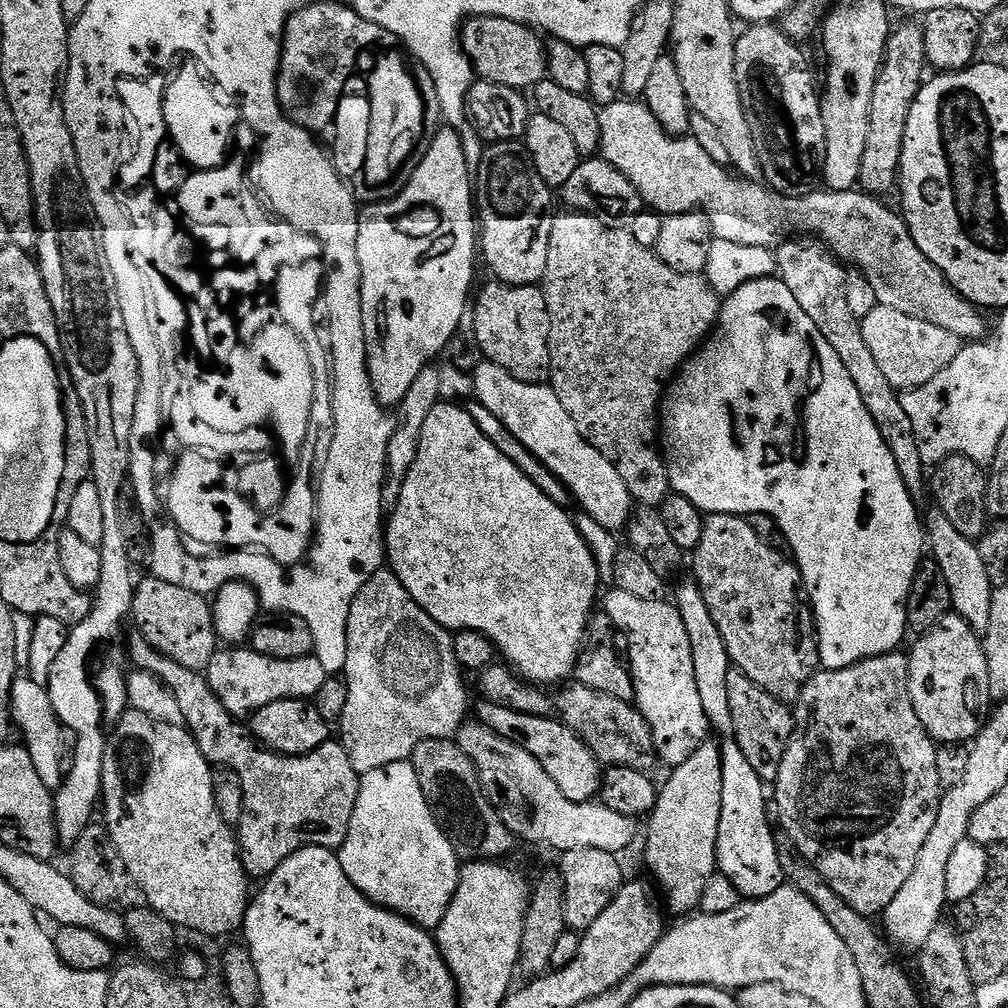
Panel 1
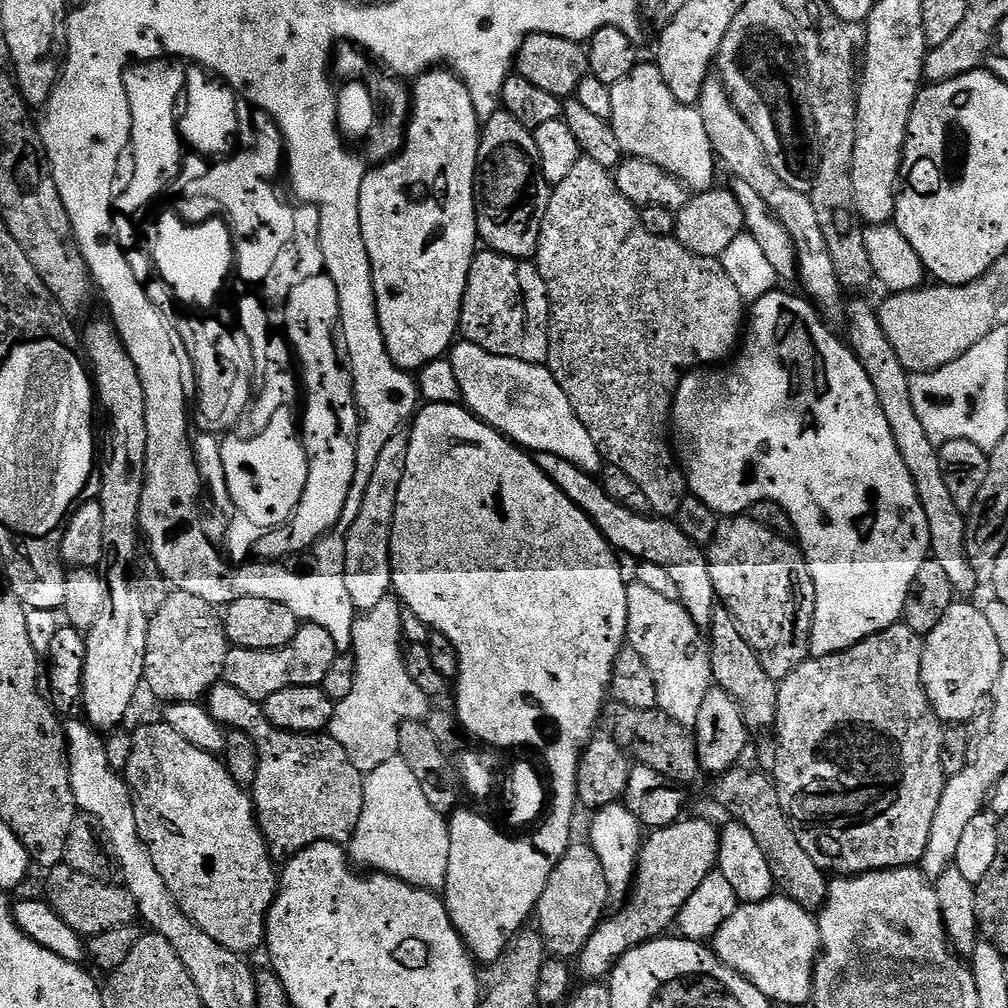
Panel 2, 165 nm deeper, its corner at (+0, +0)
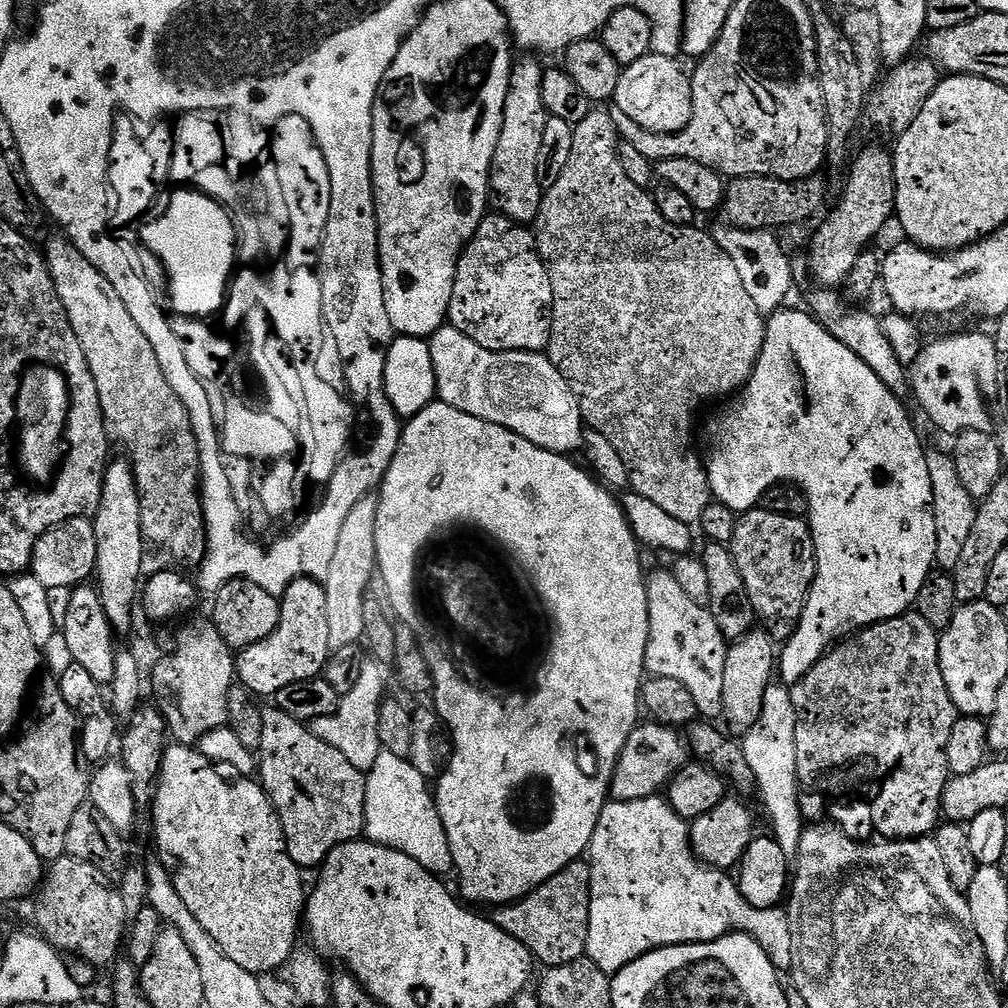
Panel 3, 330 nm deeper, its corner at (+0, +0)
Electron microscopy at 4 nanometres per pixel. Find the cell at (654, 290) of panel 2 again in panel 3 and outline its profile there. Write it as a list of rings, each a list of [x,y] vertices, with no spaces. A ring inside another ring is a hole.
[[[593,110],[589,116],[582,118],[582,122],[574,125],[572,133],[574,150],[570,150],[570,162],[566,162],[562,178],[558,178],[558,182],[554,182],[554,186],[545,191],[540,212],[534,221],[536,246],[540,249],[540,257],[548,265],[548,277],[552,283],[552,333],[548,339],[546,355],[574,390],[585,425],[591,431],[593,428],[603,443],[614,446],[614,450],[618,450],[622,457],[622,462],[626,462],[631,491],[642,498],[650,498],[650,502],[666,510],[666,514],[678,518],[678,522],[696,526],[702,518],[702,510],[706,510],[706,506],[714,500],[708,481],[708,469],[701,453],[700,456],[696,453],[696,444],[692,441],[692,431],[696,428],[696,411],[719,396],[728,396],[736,391],[739,393],[747,385],[762,354],[766,316],[758,310],[758,306],[754,306],[730,254],[726,254],[726,250],[718,246],[711,231],[703,232],[700,226],[683,228],[666,222],[666,218],[658,214],[658,206],[652,201],[651,195],[645,189],[634,186],[630,178],[626,178],[626,170],[622,170],[618,151],[621,138],[614,130],[607,111]]]

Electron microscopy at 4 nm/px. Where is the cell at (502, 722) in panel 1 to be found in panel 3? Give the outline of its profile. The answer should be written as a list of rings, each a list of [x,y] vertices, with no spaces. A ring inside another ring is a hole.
[[[655,722],[644,723],[637,723],[630,738],[626,738],[626,746],[622,746],[622,754],[612,775],[612,800],[638,802],[642,798],[663,793],[674,774],[678,774],[678,770],[682,770],[689,763],[690,749],[685,737],[681,733],[679,736],[675,727]]]

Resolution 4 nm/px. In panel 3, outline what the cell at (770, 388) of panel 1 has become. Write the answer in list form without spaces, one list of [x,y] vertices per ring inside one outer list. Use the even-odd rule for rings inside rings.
[[[791,306],[777,310],[767,317],[764,325],[764,345],[760,361],[756,364],[751,378],[748,379],[742,395],[739,397],[740,409],[728,408],[717,420],[708,424],[708,456],[706,452],[706,467],[708,481],[715,503],[730,506],[737,514],[751,512],[760,502],[761,493],[776,485],[791,485],[800,489],[808,499],[806,519],[812,530],[812,541],[816,547],[816,577],[808,592],[808,600],[802,610],[802,618],[789,640],[783,641],[778,652],[778,676],[785,685],[796,684],[809,670],[821,660],[837,642],[843,641],[849,634],[857,630],[869,628],[883,620],[902,616],[915,605],[918,590],[922,590],[922,582],[934,571],[936,564],[936,523],[932,509],[932,483],[930,482],[930,466],[928,452],[904,409],[905,401],[890,390],[890,386],[882,383],[882,378],[854,354],[838,338],[834,338],[807,311],[795,312]]]

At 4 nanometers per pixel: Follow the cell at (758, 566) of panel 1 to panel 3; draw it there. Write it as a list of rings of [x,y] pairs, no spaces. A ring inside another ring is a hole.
[[[757,506],[737,519],[730,547],[734,562],[738,566],[738,572],[742,574],[742,582],[746,586],[746,594],[755,619],[759,623],[760,620],[764,623],[761,624],[763,631],[767,632],[773,641],[789,640],[802,618],[802,610],[808,600],[808,592],[816,577],[816,547],[812,541],[812,530],[807,519],[772,513],[770,510]]]

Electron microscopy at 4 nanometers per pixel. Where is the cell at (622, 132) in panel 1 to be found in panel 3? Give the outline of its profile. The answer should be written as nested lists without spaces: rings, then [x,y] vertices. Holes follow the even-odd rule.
[[[649,54],[627,65],[620,73],[615,107],[621,108],[638,126],[651,132],[680,132],[690,122],[692,113],[692,82],[671,56]]]

